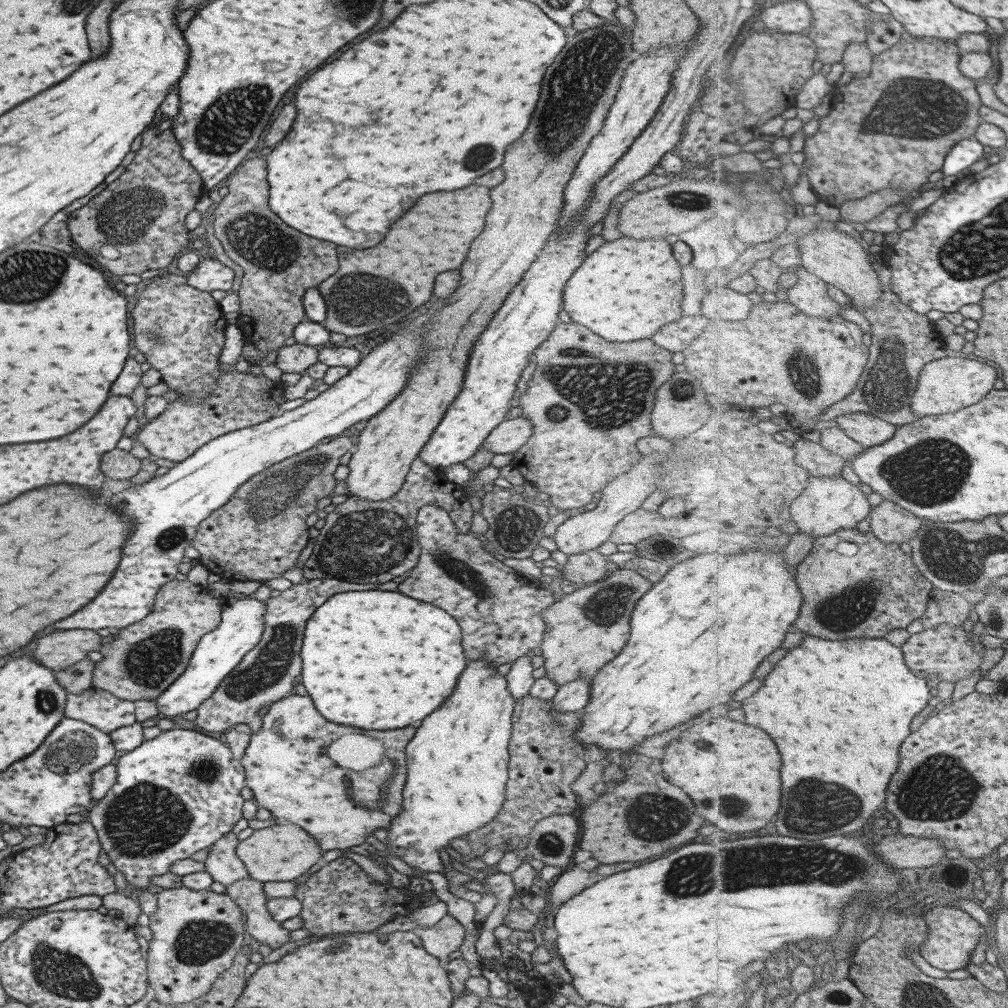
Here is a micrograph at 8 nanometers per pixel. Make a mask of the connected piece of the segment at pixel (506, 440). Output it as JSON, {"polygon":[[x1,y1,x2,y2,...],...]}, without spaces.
{"polygon":[[523,416,506,418,485,437,480,448,485,448,493,454,514,455,529,438,531,427,531,422]]}

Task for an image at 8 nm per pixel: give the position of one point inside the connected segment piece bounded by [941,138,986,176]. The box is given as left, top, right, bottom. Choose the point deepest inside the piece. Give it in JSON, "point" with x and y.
{"point":[967,152]}

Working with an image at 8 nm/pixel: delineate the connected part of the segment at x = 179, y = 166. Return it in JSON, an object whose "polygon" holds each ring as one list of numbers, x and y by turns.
{"polygon":[[150,128,143,131,141,136,141,148,135,151,133,159,119,178,90,198,84,207,70,212,66,221,71,240,103,268,119,277,122,274,139,275,145,270,166,270,175,254,188,244,185,215,193,210,203,194,202,180,198,172,181,156,181,146,170,128,160,133,157,133,156,128]]}

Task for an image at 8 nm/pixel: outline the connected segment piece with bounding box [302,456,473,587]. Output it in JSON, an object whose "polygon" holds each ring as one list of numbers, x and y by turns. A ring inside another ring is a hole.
{"polygon":[[417,456,411,462,409,473,405,475,401,488,387,500,381,500,381,502,369,500,367,502,367,500,359,500,355,496,347,496,344,502,335,504,333,511,325,516,324,524,314,538,312,553,309,555,307,564,303,566,302,574,305,576,309,574,309,578,313,576,313,578,321,579,321,572,323,572,325,578,337,579,357,587,387,582,387,580,411,570,417,562,420,551,420,546,416,541,416,512,425,504,435,504,435,506,445,509,453,521,453,525,459,531,469,530,473,511,462,486,447,480,443,471,431,470,426,465]]}

